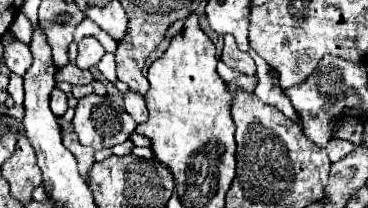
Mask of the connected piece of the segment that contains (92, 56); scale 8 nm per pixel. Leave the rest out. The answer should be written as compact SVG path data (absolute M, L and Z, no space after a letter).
M88 36L88 38L82 38L78 42L78 58L76 58L76 66L82 68L82 70L88 70L88 68L94 68L100 58L104 56L104 48L102 44L94 38L94 36Z

